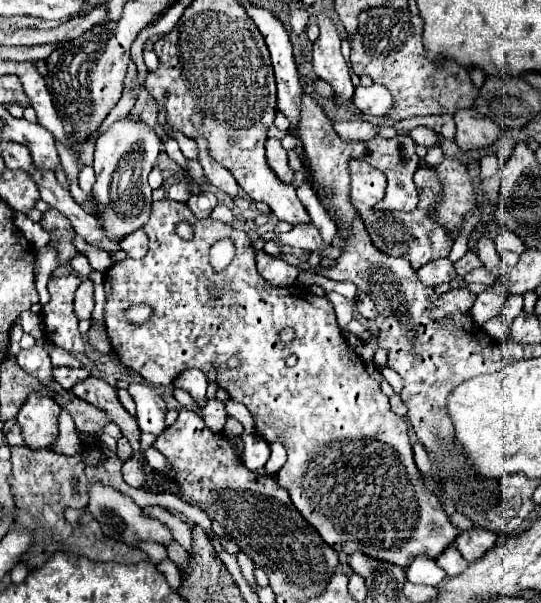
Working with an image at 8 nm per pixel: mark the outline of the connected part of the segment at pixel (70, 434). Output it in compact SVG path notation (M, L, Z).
M62 411L62 415L58 419L58 427L60 427L58 439L48 449L64 453L64 455L76 455L76 453L80 453L82 451L82 443L78 439L78 431L76 431L72 415L68 411Z

